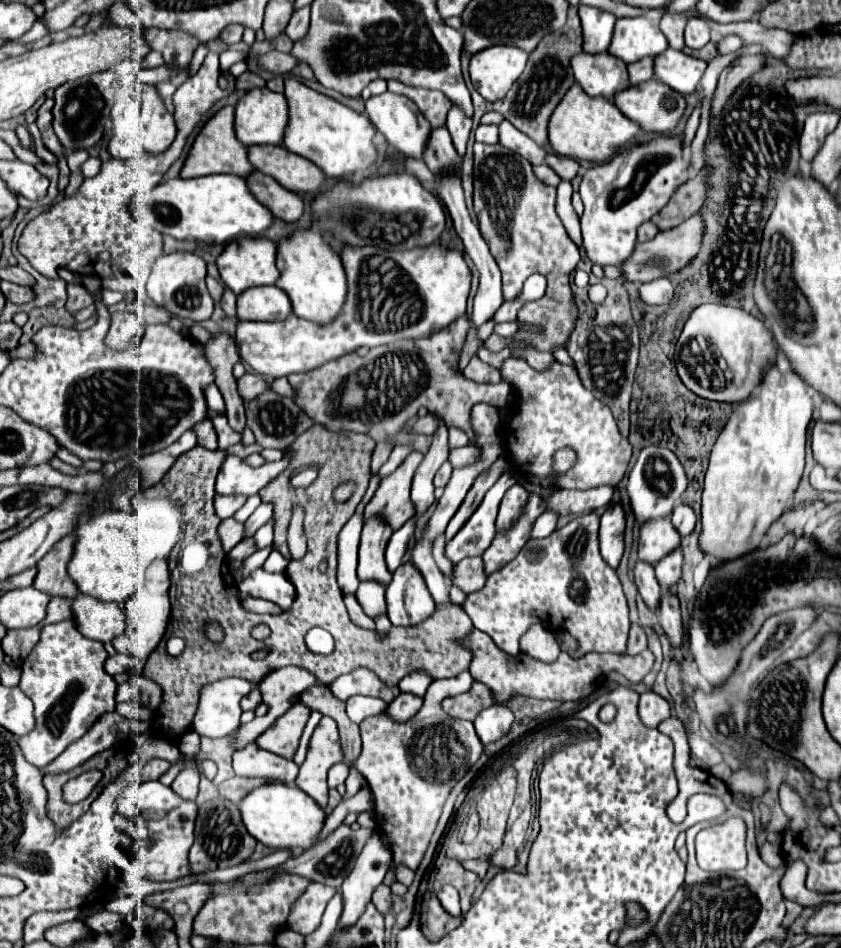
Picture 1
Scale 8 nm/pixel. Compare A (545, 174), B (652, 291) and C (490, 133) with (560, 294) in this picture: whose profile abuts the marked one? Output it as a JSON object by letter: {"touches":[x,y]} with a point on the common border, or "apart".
{"A":{"touches":[541,179]},"B":"apart","C":{"touches":[487,143]}}

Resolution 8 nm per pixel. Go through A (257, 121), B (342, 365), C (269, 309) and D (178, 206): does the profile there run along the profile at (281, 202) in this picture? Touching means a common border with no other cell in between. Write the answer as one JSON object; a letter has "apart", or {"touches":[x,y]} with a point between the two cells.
{"A":"apart","B":"apart","C":"apart","D":{"touches":[257,199]}}

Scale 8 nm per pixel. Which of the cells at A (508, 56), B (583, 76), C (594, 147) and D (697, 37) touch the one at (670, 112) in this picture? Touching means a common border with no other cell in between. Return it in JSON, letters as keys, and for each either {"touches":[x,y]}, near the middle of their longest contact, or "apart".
{"A":"apart","B":{"touches":[621,91]},"C":{"touches":[627,116]},"D":"apart"}

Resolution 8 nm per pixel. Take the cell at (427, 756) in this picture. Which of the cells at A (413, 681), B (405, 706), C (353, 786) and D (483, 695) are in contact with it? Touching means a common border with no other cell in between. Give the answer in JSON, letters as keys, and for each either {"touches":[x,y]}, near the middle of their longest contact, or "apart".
{"A":{"touches":[428,687]},"B":{"touches":[407,719]},"C":{"touches":[360,773]},"D":{"touches":[453,695]}}

